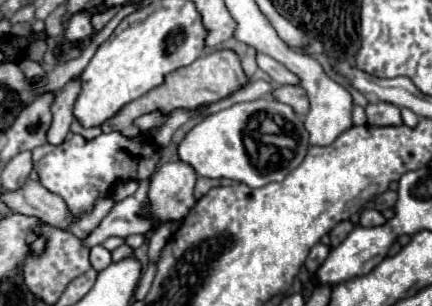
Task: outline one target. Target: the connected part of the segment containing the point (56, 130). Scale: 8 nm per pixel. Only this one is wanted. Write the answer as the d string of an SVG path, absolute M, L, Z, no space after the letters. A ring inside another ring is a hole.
M71 81L57 93L57 99L51 105L53 121L51 121L51 127L49 127L49 133L47 133L47 141L55 147L61 145L65 141L67 133L69 133L69 127L73 123L71 107L77 99L77 93L79 93L79 81Z

